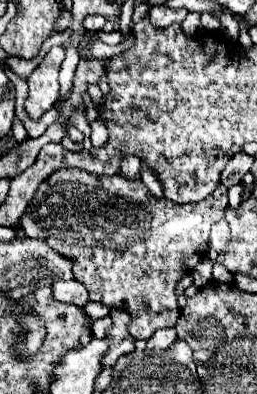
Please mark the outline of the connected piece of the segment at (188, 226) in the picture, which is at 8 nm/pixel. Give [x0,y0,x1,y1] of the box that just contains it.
[21,168,227,340]

